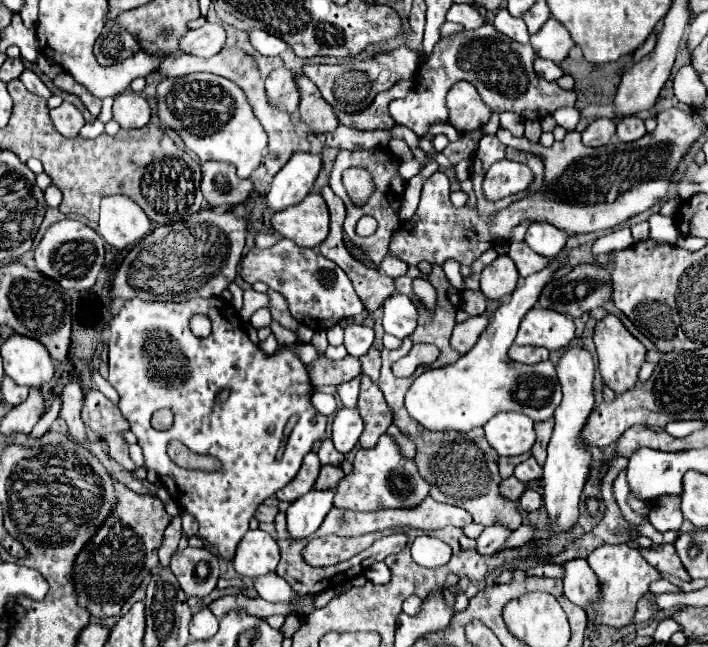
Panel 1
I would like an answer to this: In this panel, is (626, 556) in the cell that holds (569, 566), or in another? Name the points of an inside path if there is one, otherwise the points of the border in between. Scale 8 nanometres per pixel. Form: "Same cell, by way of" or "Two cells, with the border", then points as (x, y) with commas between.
Two cells, with the border (585, 608), (588, 608), (589, 604), (596, 601), (599, 596), (599, 584), (597, 584), (596, 574), (593, 574), (586, 558)

